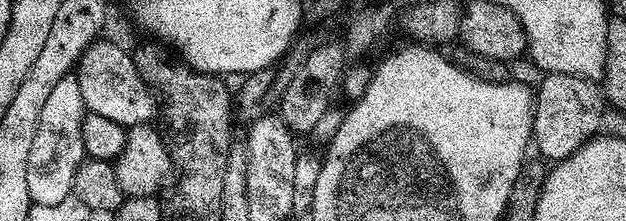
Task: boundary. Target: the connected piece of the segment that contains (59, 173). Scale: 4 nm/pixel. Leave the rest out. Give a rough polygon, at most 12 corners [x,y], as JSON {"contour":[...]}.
{"contour":[[74,77],[44,100],[28,152],[31,204],[72,194],[87,158]]}

